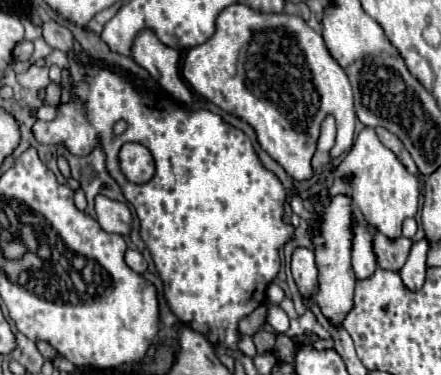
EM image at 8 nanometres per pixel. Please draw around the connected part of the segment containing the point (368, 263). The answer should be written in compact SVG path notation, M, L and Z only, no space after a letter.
M357 218L357 226L353 230L353 270L357 278L369 278L375 268L377 268L377 260L373 254L373 244L371 244L371 236L373 230L369 226L363 226L363 220Z

